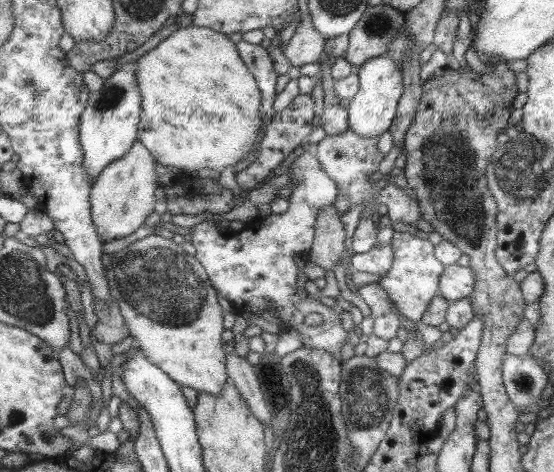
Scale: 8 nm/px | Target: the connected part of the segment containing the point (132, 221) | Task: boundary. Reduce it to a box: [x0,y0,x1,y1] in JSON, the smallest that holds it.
[90,141,154,242]

